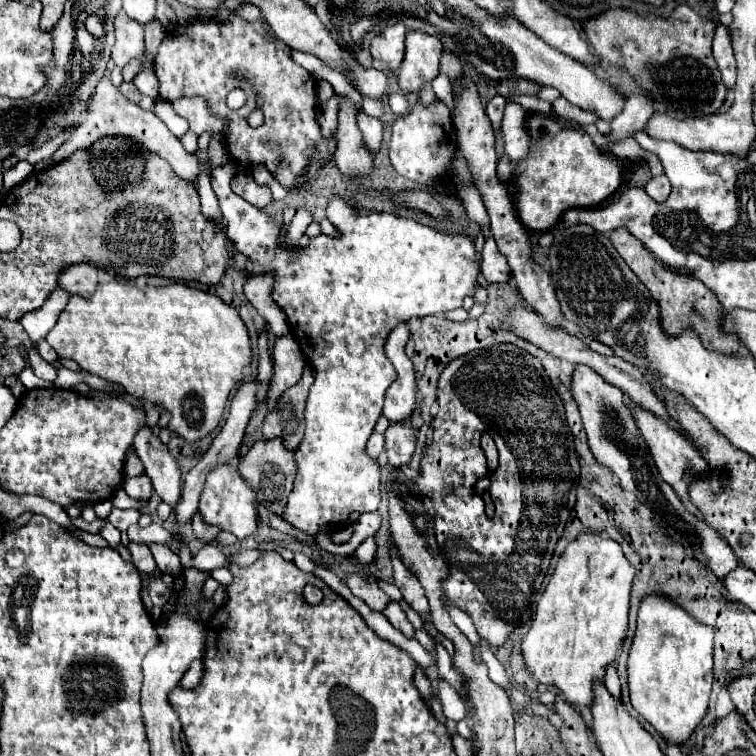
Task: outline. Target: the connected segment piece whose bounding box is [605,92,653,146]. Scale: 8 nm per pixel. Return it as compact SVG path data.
M635 92L627 98L623 114L611 120L611 132L605 134L609 146L625 138L633 138L635 132L643 130L653 114L653 102L645 92Z

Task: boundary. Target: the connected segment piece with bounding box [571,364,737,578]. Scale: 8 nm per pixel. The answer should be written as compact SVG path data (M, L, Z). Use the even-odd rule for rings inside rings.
M577 364L571 378L571 392L575 402L579 404L583 426L589 438L589 448L595 456L595 460L603 466L607 466L611 472L617 474L621 488L625 492L635 494L635 498L649 506L653 512L653 520L669 532L669 536L689 548L695 558L705 562L717 578L725 578L731 570L737 568L737 560L733 550L727 546L725 540L717 536L711 526L707 526L703 520L699 520L695 514L691 514L681 500L675 496L673 488L659 478L659 472L655 470L655 462L651 460L651 454L647 450L647 444L643 442L643 434L639 434L639 426L635 426L635 414L631 414L631 406L625 400L625 394L617 388L607 384L597 372L591 368Z

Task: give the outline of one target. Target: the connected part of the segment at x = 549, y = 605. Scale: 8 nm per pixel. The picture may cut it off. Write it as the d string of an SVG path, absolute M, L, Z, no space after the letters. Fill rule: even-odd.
M583 532L573 542L569 542L565 552L559 556L559 562L555 566L555 572L551 574L545 594L537 604L533 624L521 642L523 658L537 682L559 688L567 702L571 702L577 710L591 704L593 680L603 680L607 664L615 662L619 654L619 648L627 634L627 614L631 600L629 594L633 578L635 568L629 564L621 546L615 540L605 540L597 532Z

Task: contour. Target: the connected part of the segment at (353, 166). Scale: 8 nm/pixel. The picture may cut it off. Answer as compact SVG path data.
M341 98L341 108L339 108L339 126L337 126L337 154L335 154L335 164L341 170L343 176L357 174L359 178L369 178L373 172L373 158L363 146L361 132L355 124L355 114L359 110L353 106L351 100Z

